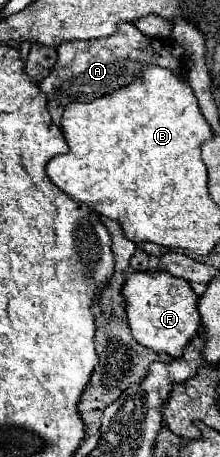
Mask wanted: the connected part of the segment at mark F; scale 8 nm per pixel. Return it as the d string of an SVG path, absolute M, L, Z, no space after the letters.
M129 272L121 294L125 298L125 318L133 338L155 352L165 352L173 358L183 356L185 346L197 336L201 326L197 296L189 282L167 272Z

